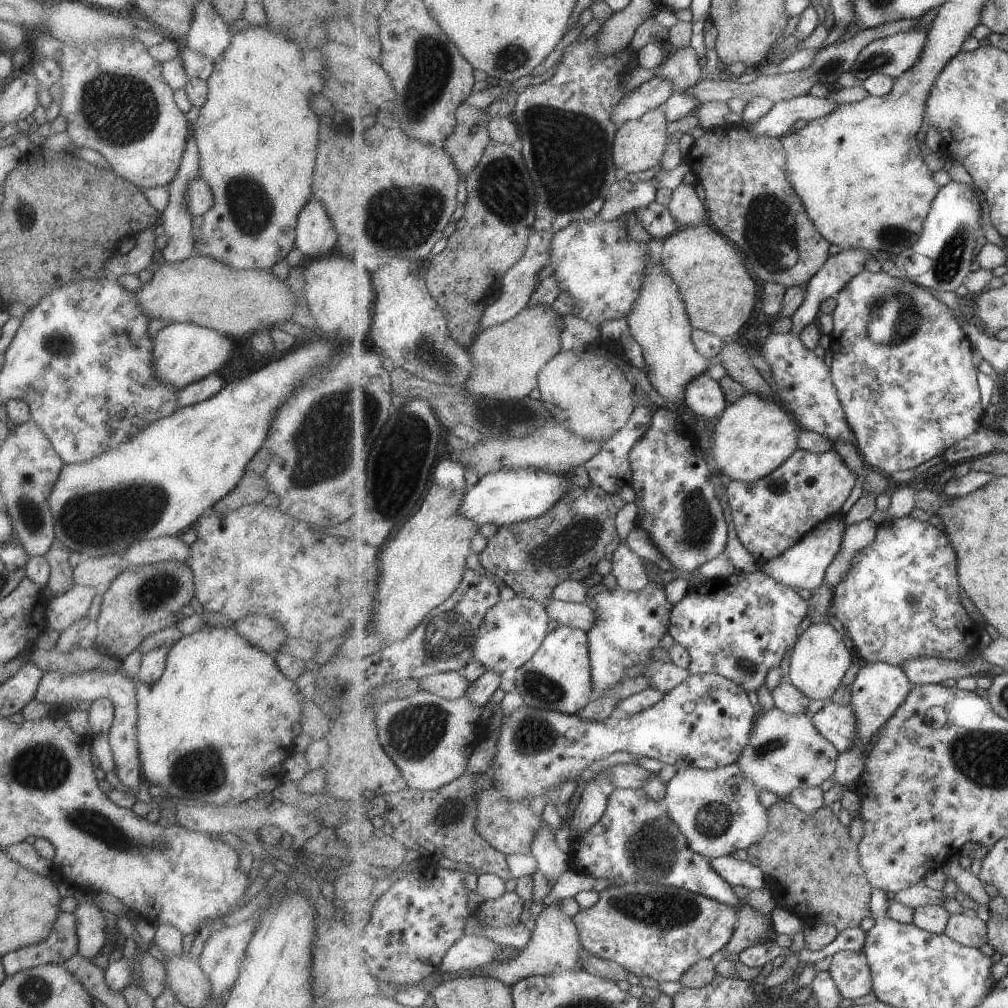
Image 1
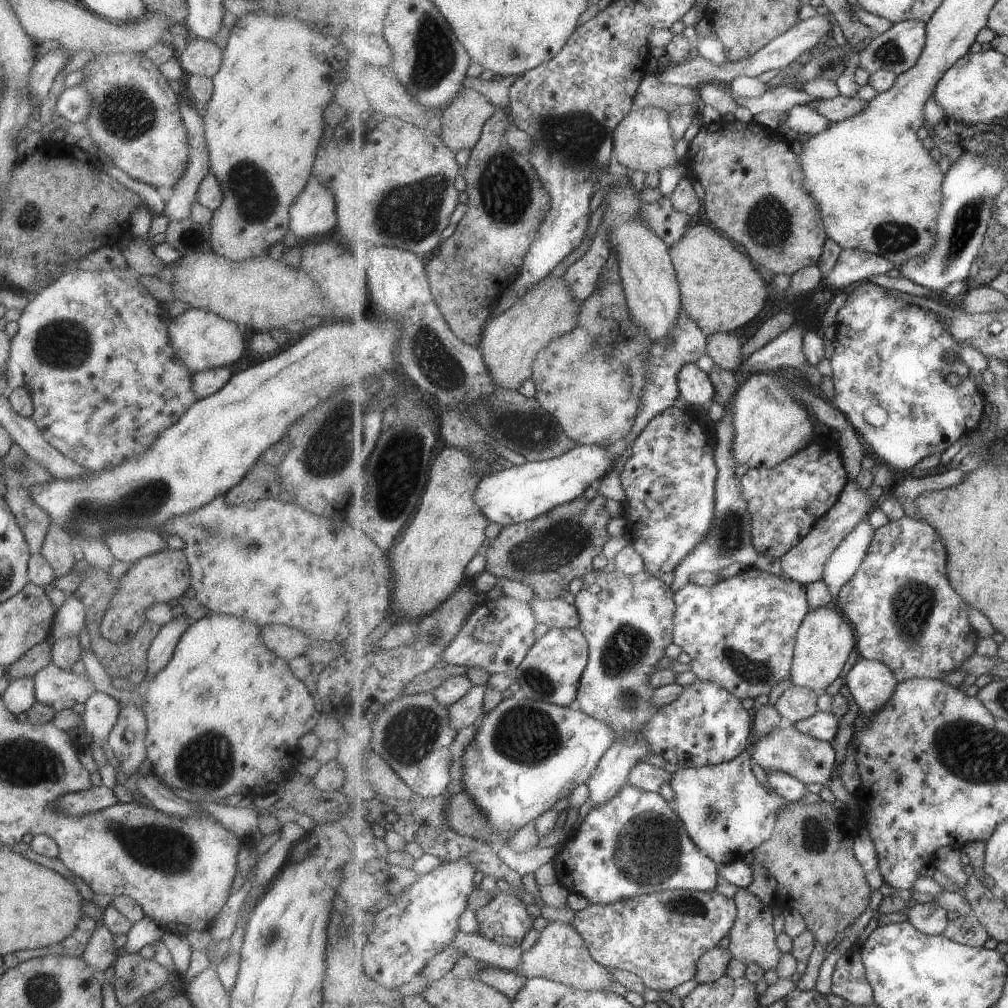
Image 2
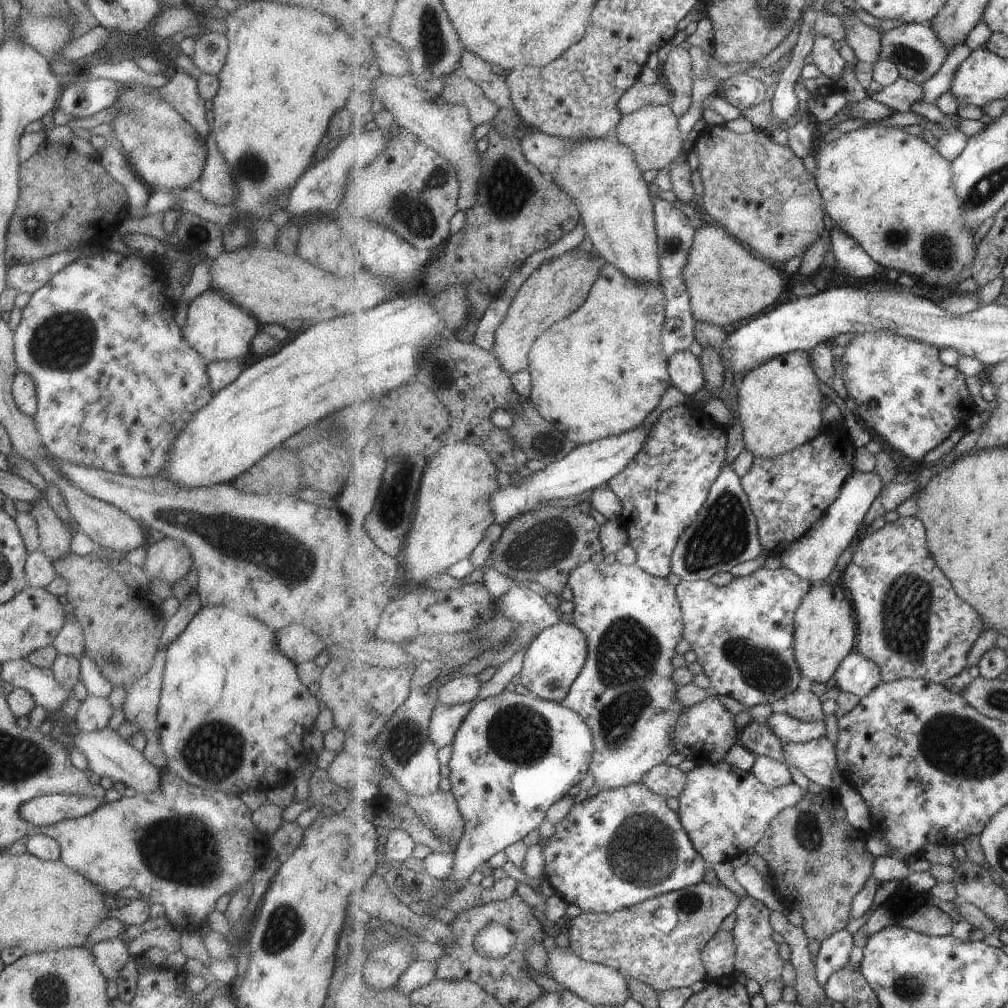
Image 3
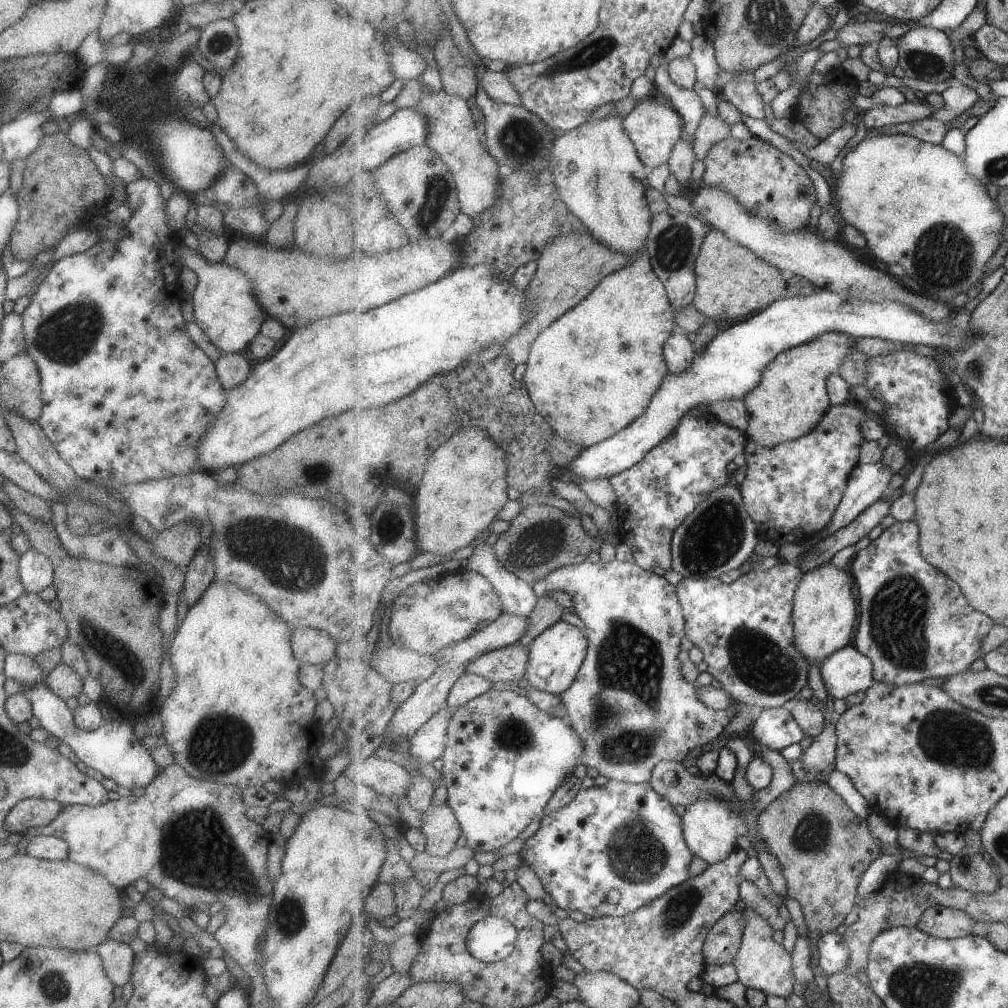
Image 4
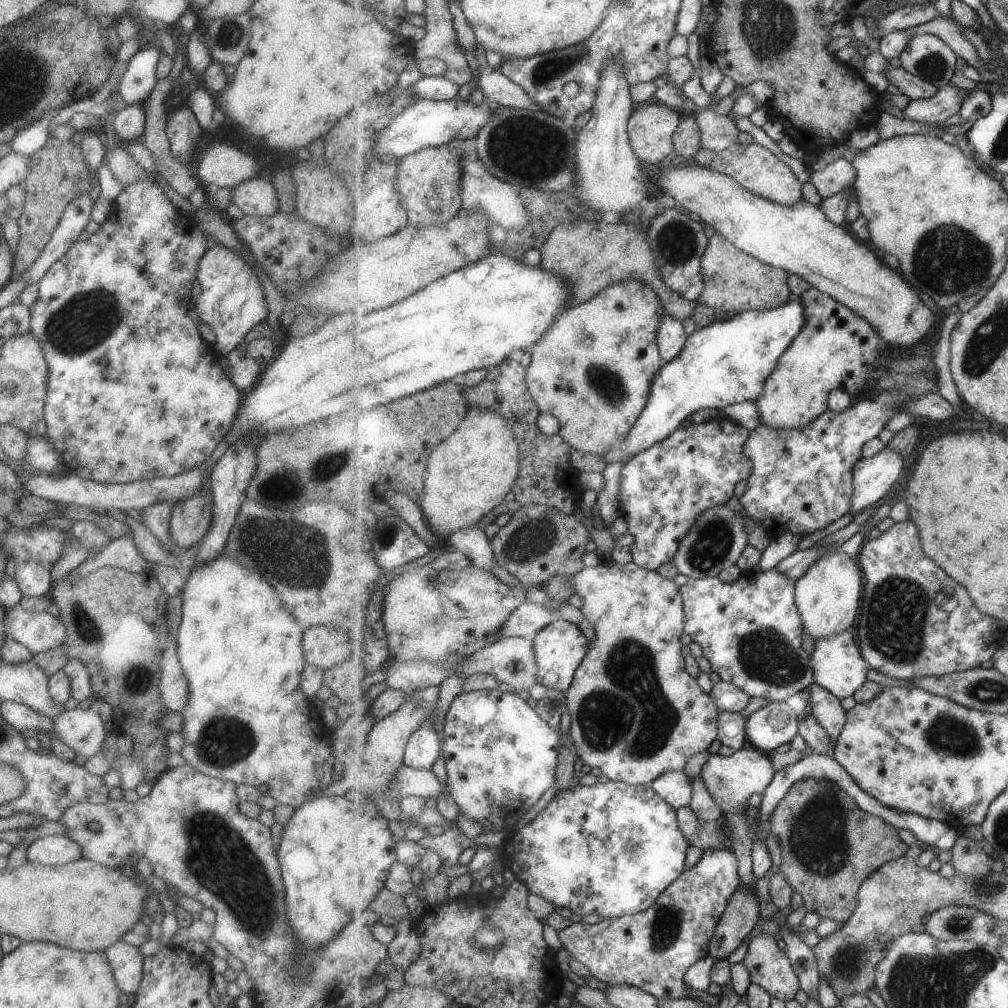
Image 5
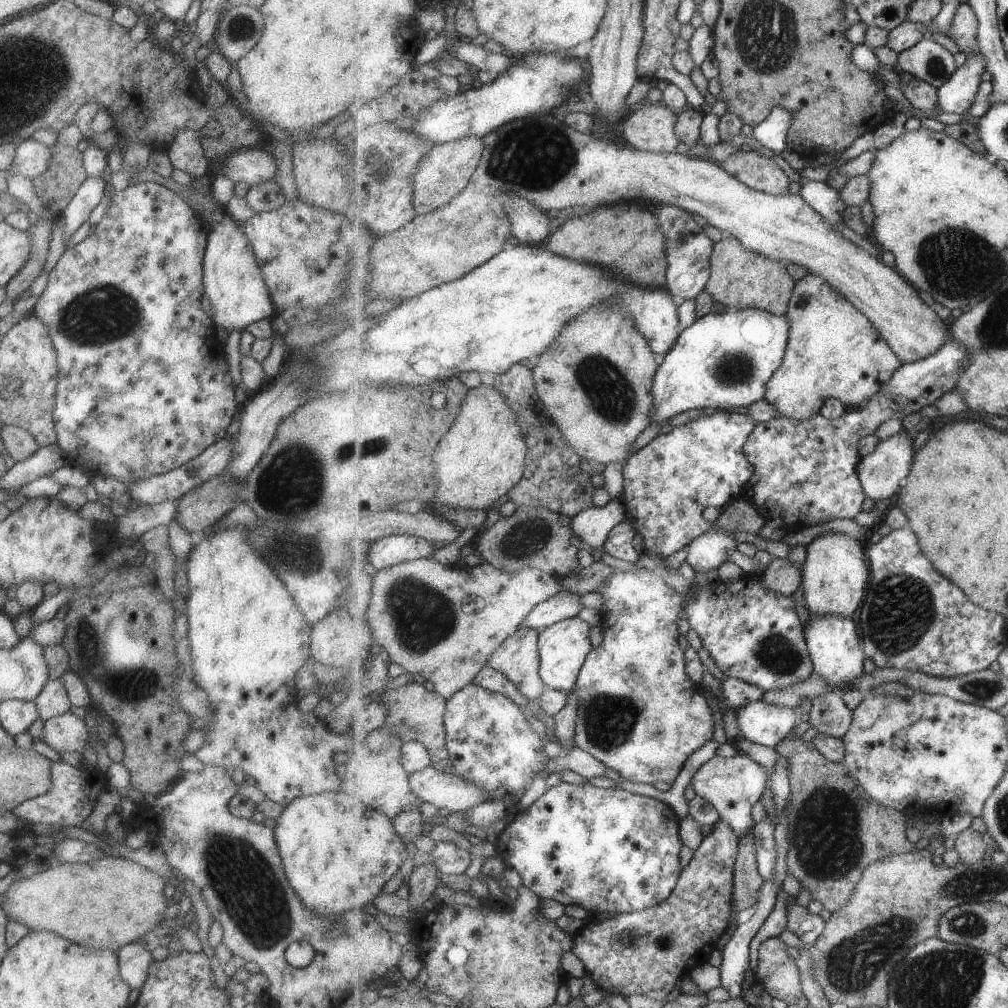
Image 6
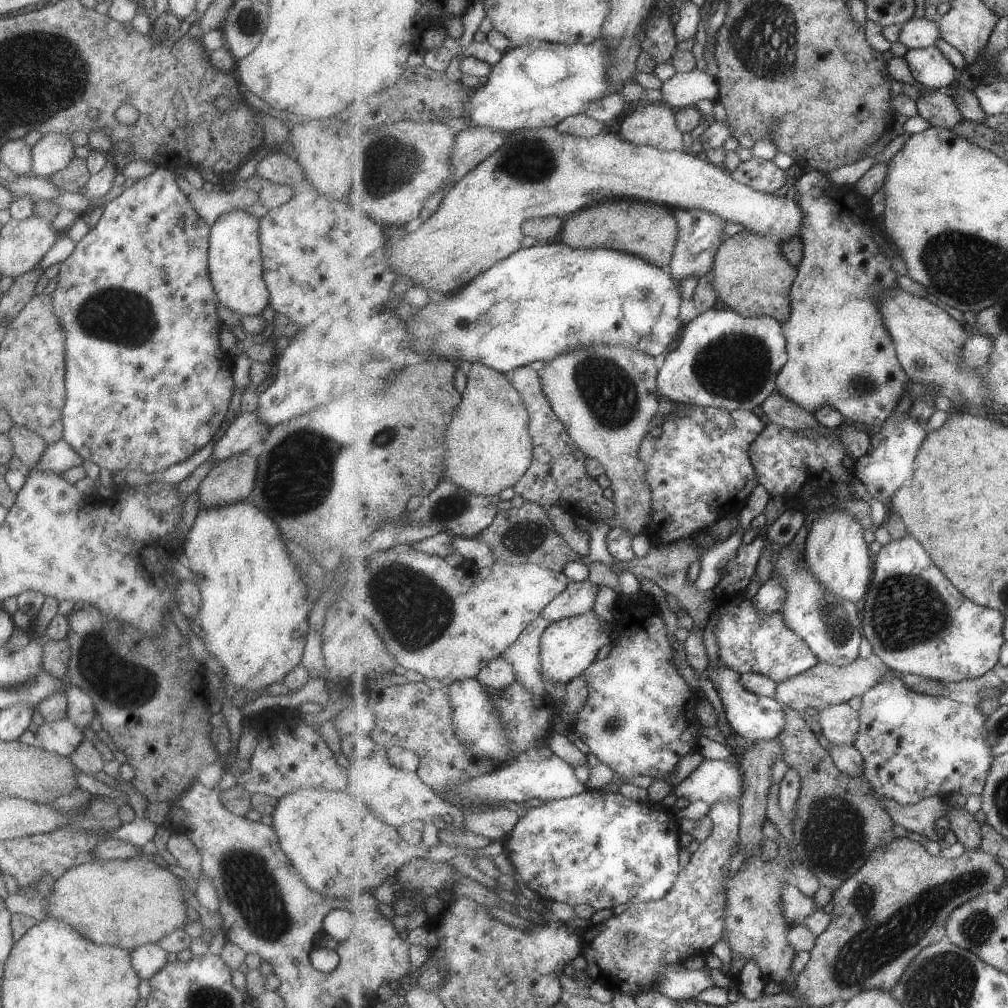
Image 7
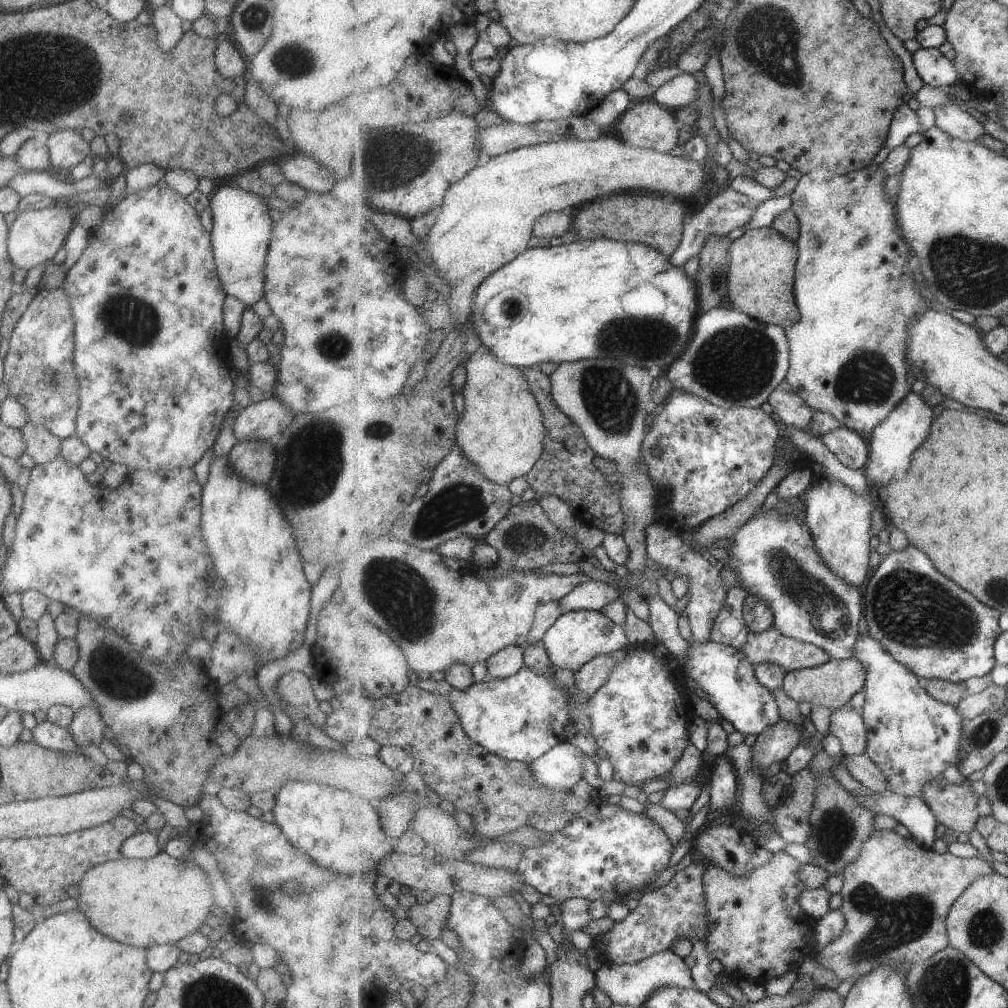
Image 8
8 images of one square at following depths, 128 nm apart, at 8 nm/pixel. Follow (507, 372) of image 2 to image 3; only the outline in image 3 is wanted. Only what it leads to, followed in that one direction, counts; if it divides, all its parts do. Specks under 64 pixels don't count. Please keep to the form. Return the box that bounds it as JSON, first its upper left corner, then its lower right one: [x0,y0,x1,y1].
[491,248,608,375]

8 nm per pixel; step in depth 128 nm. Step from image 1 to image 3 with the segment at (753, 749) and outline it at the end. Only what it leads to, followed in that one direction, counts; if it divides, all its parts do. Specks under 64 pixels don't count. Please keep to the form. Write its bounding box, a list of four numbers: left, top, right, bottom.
[784,736,838,790]

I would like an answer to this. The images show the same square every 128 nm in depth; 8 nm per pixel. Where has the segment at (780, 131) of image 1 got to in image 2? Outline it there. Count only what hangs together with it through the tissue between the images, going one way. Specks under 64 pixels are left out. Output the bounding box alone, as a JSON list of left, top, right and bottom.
[808,93,866,123]

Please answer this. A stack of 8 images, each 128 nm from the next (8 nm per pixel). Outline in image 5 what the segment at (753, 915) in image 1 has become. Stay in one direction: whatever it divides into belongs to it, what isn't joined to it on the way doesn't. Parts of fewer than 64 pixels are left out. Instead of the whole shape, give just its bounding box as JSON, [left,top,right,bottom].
[742,934,801,1002]

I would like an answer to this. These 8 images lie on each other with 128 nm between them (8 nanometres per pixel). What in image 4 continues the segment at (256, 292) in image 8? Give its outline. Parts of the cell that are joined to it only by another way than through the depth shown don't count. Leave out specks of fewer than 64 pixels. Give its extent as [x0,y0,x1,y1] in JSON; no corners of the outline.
[175,244,268,353]

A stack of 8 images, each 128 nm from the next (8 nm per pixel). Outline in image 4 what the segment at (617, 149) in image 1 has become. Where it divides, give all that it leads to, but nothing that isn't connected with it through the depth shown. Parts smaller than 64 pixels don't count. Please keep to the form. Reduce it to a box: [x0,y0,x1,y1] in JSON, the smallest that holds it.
[623,95,683,168]

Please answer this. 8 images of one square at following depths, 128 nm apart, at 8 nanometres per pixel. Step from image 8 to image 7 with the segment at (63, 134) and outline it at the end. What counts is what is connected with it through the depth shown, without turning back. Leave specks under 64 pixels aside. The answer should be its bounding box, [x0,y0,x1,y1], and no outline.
[30,135,75,178]

